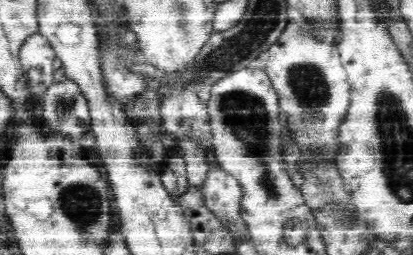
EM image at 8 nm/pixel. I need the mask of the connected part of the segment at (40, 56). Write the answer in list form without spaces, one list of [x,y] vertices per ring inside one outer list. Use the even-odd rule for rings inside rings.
[[[36,31],[22,43],[19,56],[22,67],[30,76],[33,98],[40,103],[46,88],[54,84],[54,68],[52,67],[54,60],[57,58],[54,48],[47,37]]]

